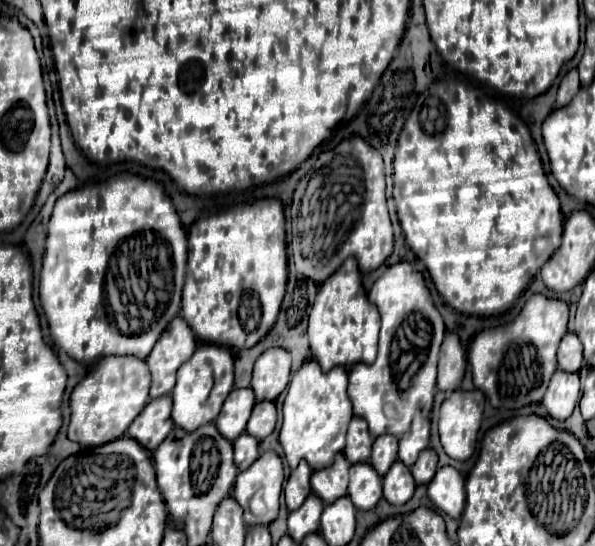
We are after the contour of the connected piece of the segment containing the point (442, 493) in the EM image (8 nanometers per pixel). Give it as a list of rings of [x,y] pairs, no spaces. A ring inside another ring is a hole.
[[[443,466],[427,484],[427,496],[439,510],[459,520],[465,506],[465,478],[453,466]]]

